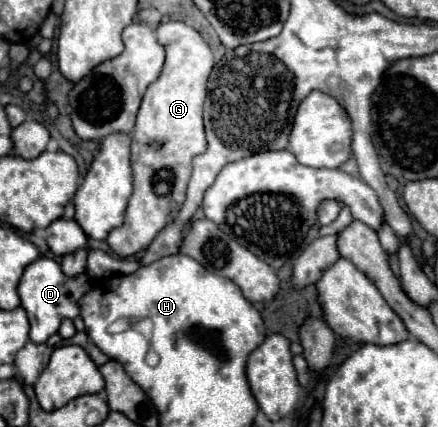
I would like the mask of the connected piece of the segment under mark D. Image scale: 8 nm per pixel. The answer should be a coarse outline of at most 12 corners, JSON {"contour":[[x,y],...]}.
{"contour":[[37,258],[19,280],[35,344],[73,320],[91,288],[53,258]]}

